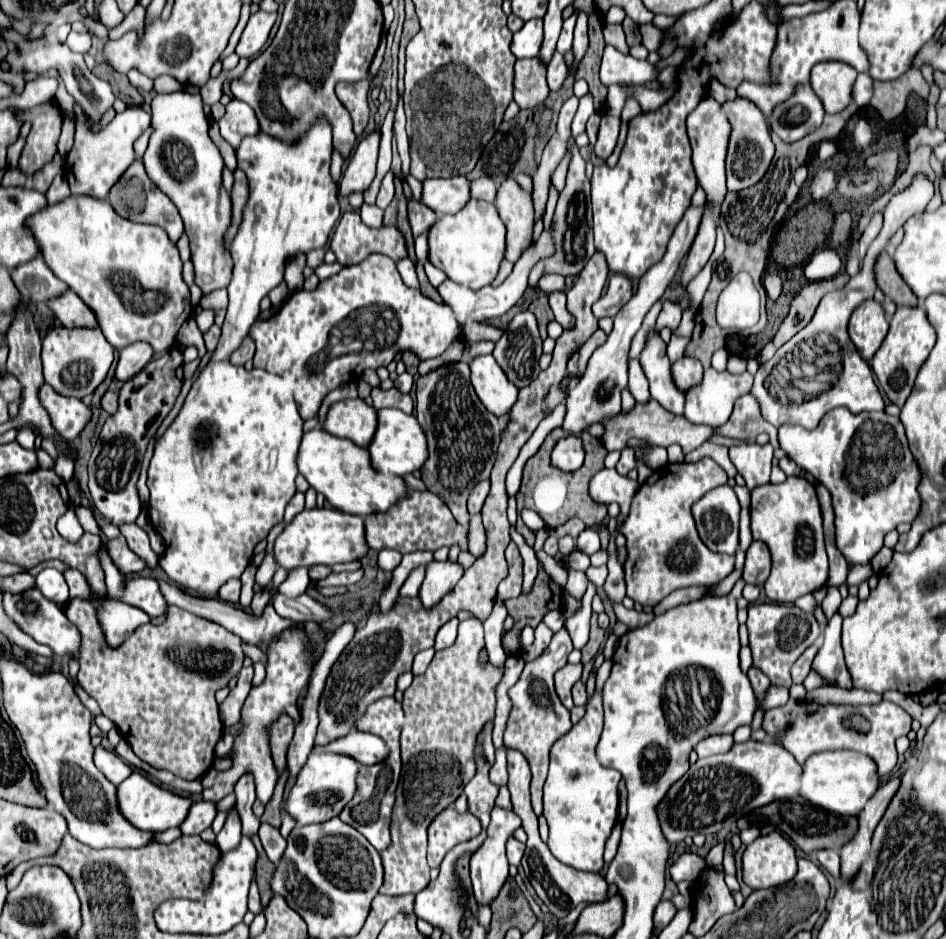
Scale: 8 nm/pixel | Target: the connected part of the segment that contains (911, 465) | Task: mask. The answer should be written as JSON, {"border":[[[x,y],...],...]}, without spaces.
{"border":[[[834,408],[832,412],[828,412],[824,416],[824,420],[818,424],[818,428],[814,430],[806,430],[806,428],[800,428],[800,426],[780,426],[778,430],[778,440],[780,440],[780,446],[782,450],[806,472],[810,472],[820,484],[824,484],[830,494],[832,494],[832,504],[834,504],[834,512],[836,512],[836,544],[840,548],[840,552],[846,556],[846,560],[852,564],[868,564],[874,554],[884,546],[884,536],[894,530],[898,524],[902,522],[908,522],[912,524],[916,520],[916,516],[920,514],[920,508],[922,508],[922,500],[920,500],[920,492],[918,492],[918,484],[920,484],[920,474],[922,470],[918,468],[918,462],[916,458],[912,456],[910,448],[908,448],[908,440],[906,440],[906,434],[904,434],[904,426],[902,422],[896,418],[896,416],[888,416],[886,412],[860,412],[860,414],[852,414],[848,408]]]}

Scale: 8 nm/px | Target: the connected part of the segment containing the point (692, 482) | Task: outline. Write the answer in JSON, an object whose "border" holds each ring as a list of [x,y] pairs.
{"border":[[[702,458],[696,464],[666,464],[654,470],[652,476],[640,486],[632,498],[630,512],[620,526],[620,534],[628,540],[624,574],[628,596],[634,602],[654,606],[678,588],[714,586],[734,570],[734,556],[708,552],[698,536],[692,516],[692,504],[712,488],[726,482],[726,472],[712,458]]]}

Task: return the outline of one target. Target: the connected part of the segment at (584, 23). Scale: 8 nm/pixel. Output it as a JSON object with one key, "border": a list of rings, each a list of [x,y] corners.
{"border":[[[578,12],[578,22],[576,22],[576,30],[574,30],[574,52],[576,52],[576,64],[572,66],[570,72],[576,70],[580,58],[584,56],[586,48],[588,48],[588,12]]]}

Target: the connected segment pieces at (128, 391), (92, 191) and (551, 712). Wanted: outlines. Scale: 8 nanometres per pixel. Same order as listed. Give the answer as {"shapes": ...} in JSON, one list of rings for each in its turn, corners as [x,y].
{"shapes":[[[[172,346],[168,352],[150,360],[146,368],[138,372],[134,378],[124,382],[118,394],[118,410],[106,420],[98,438],[100,444],[96,444],[92,450],[92,458],[88,462],[90,496],[96,510],[114,526],[122,522],[134,522],[140,514],[140,498],[136,482],[140,476],[142,460],[148,442],[152,440],[158,426],[172,410],[176,398],[180,396],[184,382],[182,366],[184,366],[182,350],[178,346]]],[[[128,106],[122,114],[116,114],[116,118],[98,134],[90,132],[90,126],[82,120],[80,112],[76,112],[74,146],[66,158],[66,180],[72,194],[86,194],[98,200],[106,200],[112,186],[136,160],[134,142],[146,128],[150,128],[150,114],[140,106]]],[[[566,628],[556,632],[550,644],[550,654],[544,654],[536,660],[526,662],[520,680],[510,688],[510,698],[512,698],[512,712],[508,718],[508,726],[504,732],[504,746],[516,748],[524,752],[524,756],[530,762],[532,768],[532,806],[534,810],[542,808],[542,786],[546,782],[546,772],[548,772],[548,752],[550,746],[560,738],[560,734],[568,732],[572,726],[570,722],[570,712],[562,706],[554,692],[554,674],[558,668],[566,666],[566,658],[572,652],[572,640]]]]}

